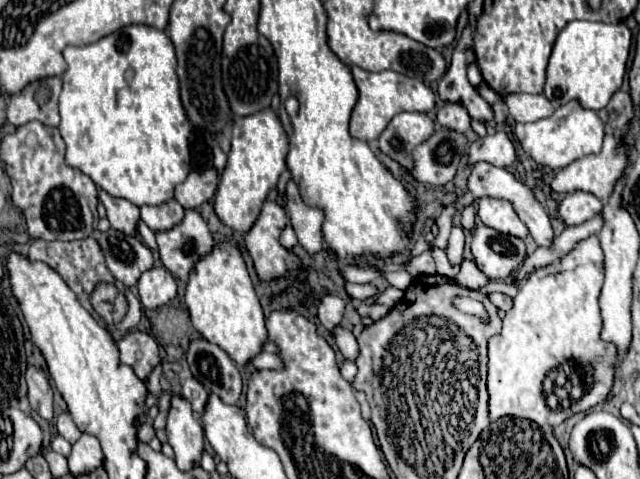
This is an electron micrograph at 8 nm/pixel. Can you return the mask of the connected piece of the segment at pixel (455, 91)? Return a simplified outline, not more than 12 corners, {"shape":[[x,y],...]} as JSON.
{"shape":[[471,25],[453,53],[439,81],[443,103],[463,105],[471,119],[493,119],[491,105],[467,81],[473,61]]}

